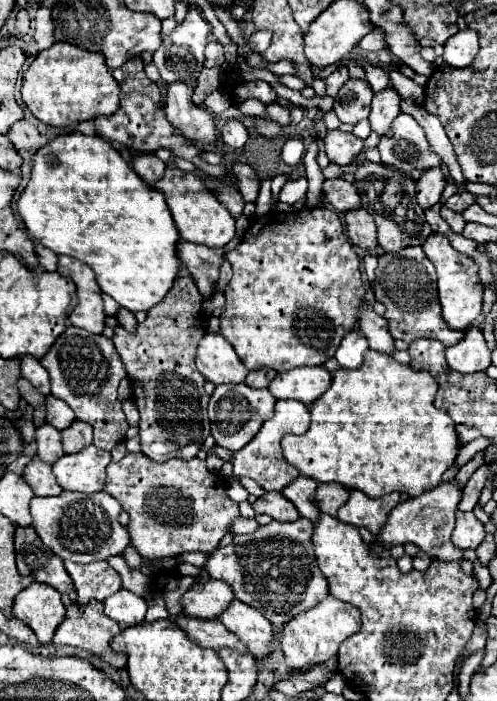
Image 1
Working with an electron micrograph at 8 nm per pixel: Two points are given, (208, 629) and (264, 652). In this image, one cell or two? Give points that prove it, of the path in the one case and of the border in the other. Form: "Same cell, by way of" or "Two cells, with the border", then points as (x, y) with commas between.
Two cells, with the border (217, 619), (232, 634), (236, 634), (240, 642), (244, 643), (244, 646), (249, 650), (249, 653)

